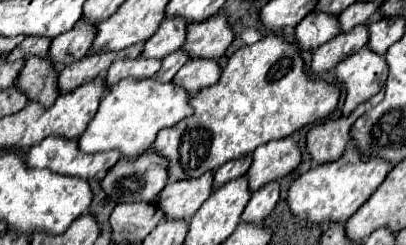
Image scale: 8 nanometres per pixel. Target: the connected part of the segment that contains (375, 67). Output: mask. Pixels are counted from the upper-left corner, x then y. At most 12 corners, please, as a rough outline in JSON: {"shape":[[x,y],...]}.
{"shape":[[368,46],[336,66],[342,114],[386,84],[388,64]]}

